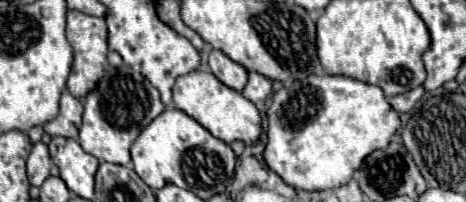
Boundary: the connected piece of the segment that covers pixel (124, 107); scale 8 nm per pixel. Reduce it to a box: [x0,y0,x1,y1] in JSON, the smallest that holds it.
[80,65,164,165]

